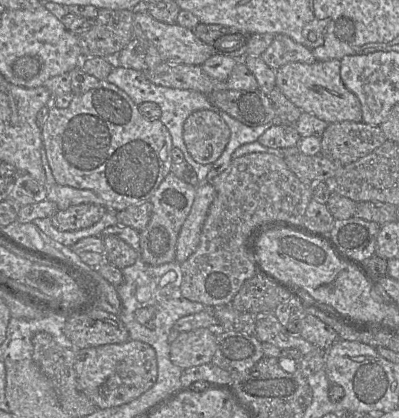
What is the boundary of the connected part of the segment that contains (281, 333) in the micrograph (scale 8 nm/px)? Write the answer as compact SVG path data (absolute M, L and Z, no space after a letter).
M273 312L256 314L256 337L259 341L271 343L281 350L297 348L303 355L319 348L308 342L302 336L294 336L280 324Z

